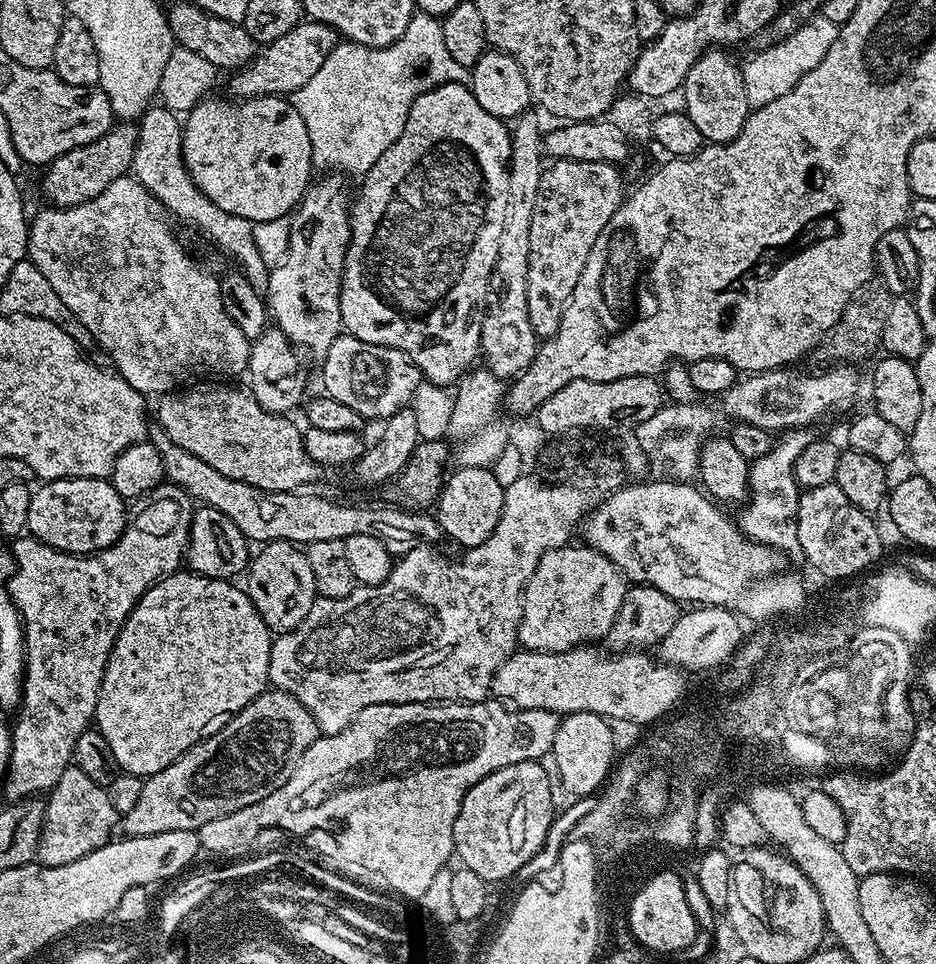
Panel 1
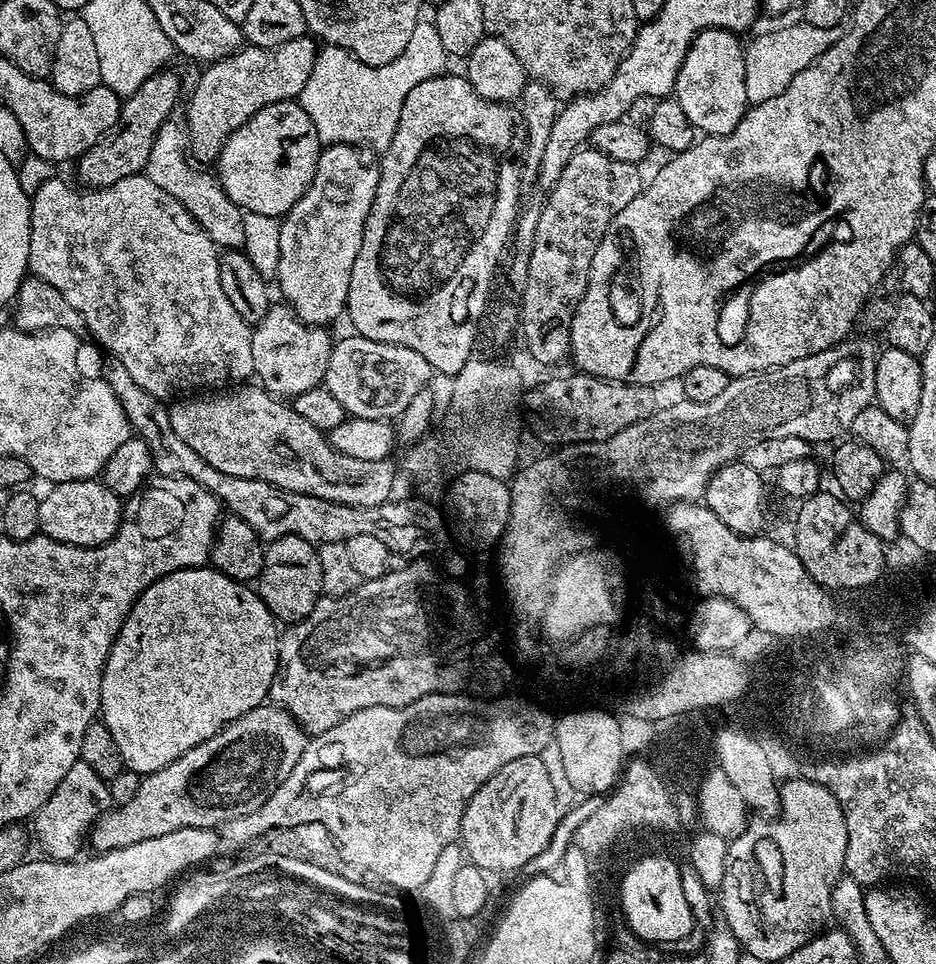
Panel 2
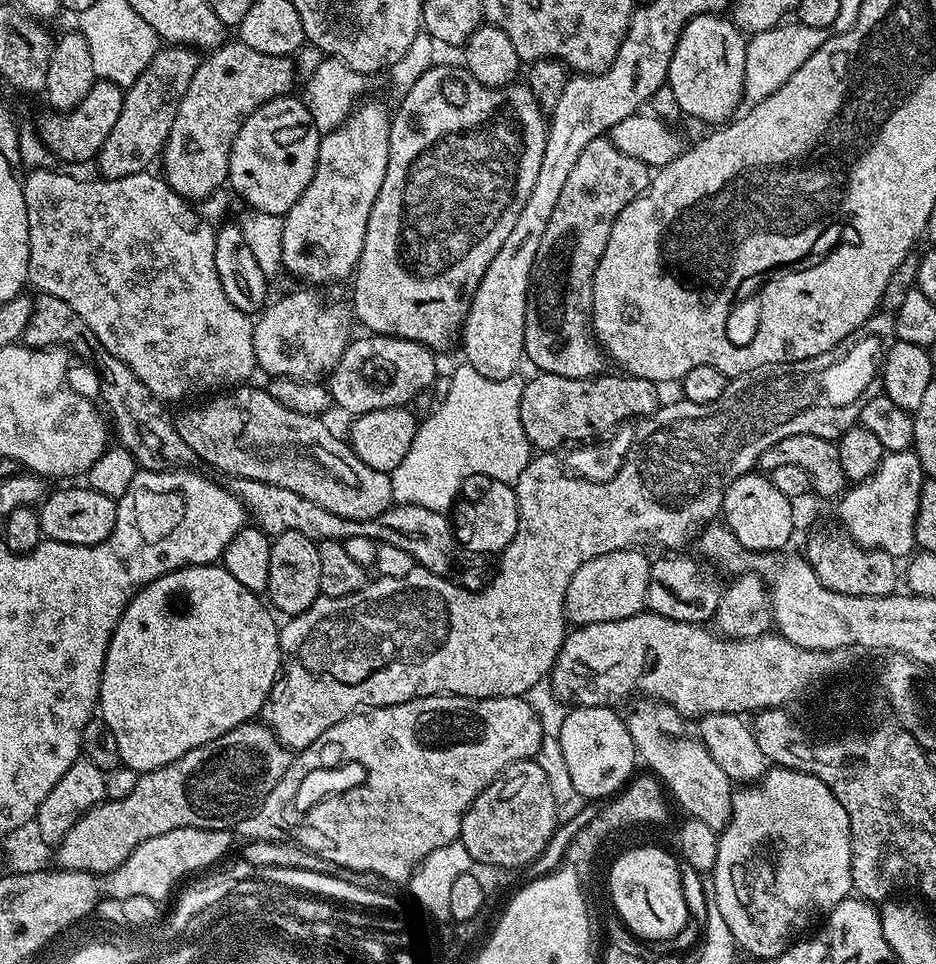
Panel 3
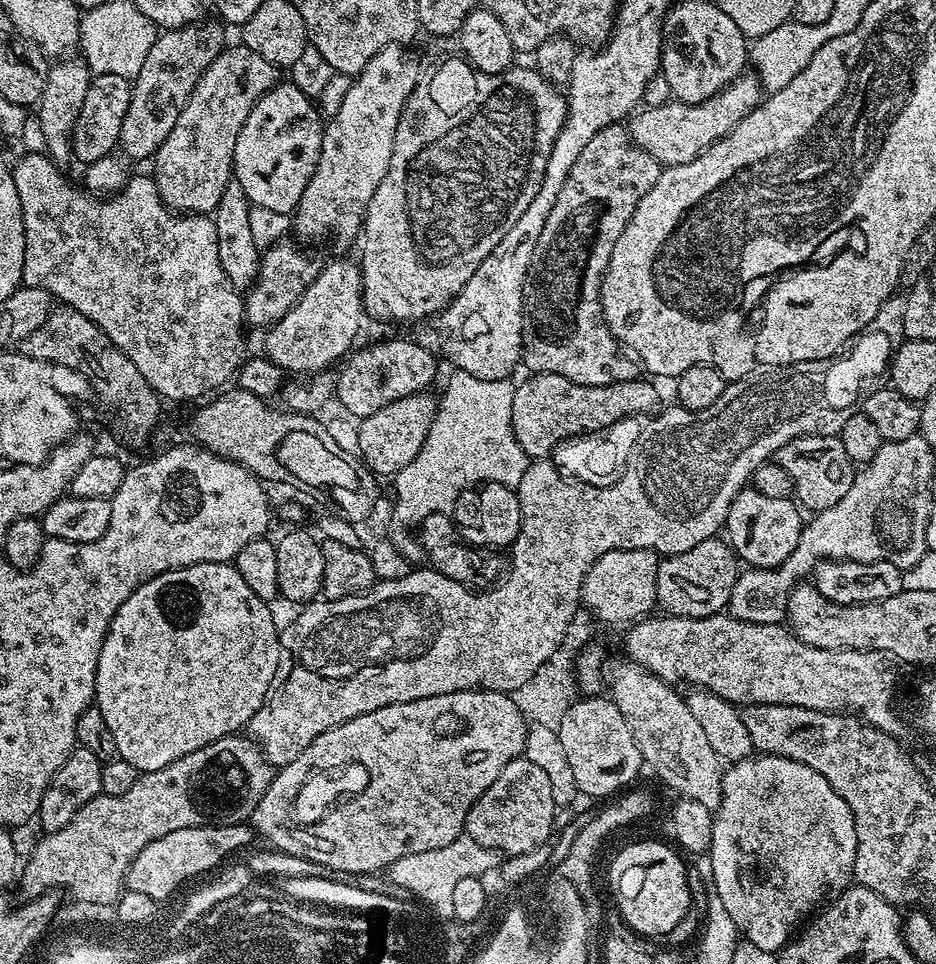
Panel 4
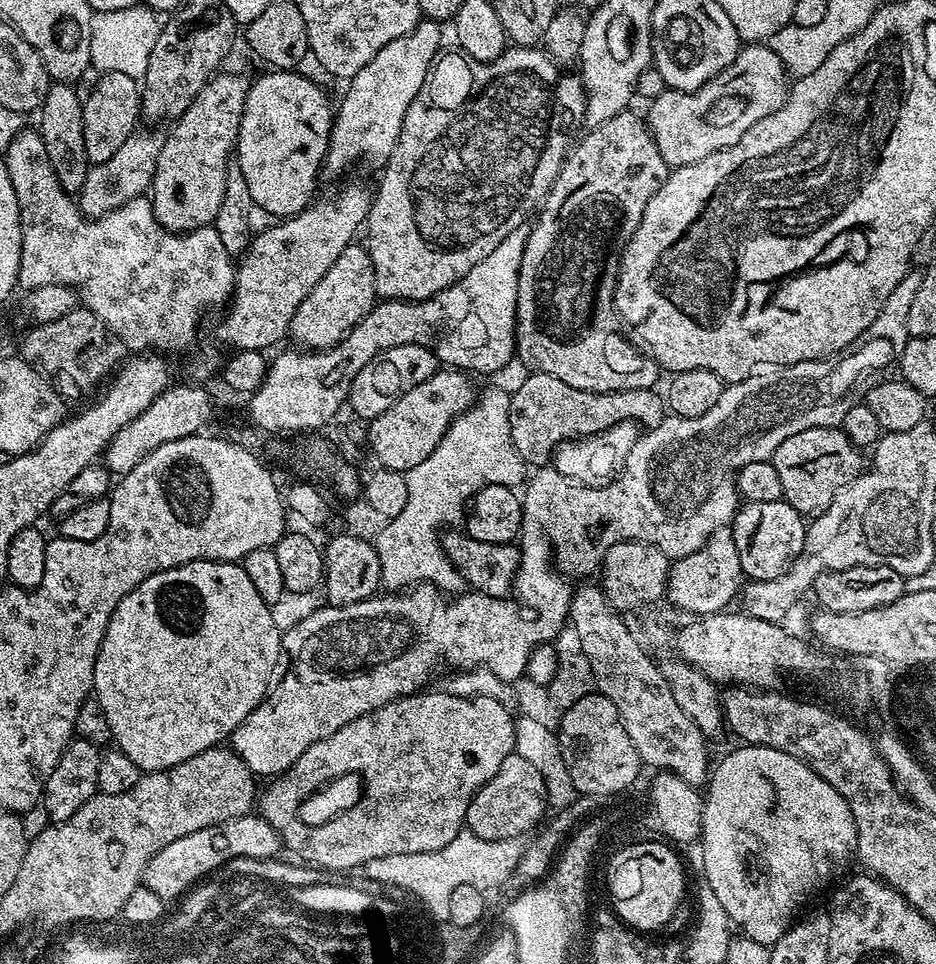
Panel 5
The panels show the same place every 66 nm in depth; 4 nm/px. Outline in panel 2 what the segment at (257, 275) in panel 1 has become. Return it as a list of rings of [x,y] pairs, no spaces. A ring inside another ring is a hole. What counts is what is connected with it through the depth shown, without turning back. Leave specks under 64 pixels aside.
[[[169,120],[155,135],[143,175],[150,178],[150,182],[161,187],[166,193],[178,198],[180,204],[184,205],[187,212],[206,230],[207,236],[218,248],[241,249],[244,244],[243,209],[236,203],[230,202],[224,188],[209,171],[208,173],[196,171],[190,168],[187,161],[189,162],[187,133],[181,125],[179,127],[174,120]]]

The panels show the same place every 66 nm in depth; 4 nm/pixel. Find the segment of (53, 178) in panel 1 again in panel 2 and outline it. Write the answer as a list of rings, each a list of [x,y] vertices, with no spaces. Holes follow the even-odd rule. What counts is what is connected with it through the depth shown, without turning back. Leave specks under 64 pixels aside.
[[[169,70],[155,72],[132,96],[120,105],[116,124],[102,133],[88,150],[75,161],[76,176],[85,189],[114,186],[122,178],[141,175],[147,164],[155,135],[170,120],[180,96],[180,80]]]

